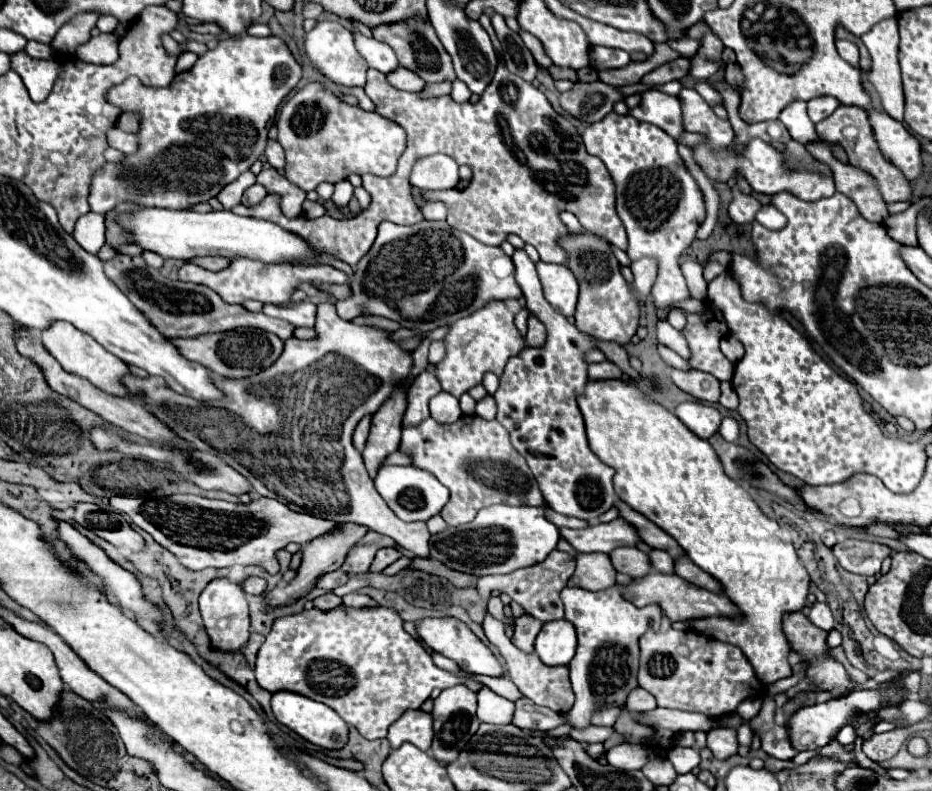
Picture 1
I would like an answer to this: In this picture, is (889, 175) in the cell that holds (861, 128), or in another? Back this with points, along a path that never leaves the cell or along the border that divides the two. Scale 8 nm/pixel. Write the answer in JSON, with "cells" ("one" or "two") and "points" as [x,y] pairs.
{"cells":"one","points":[[869,153]]}

